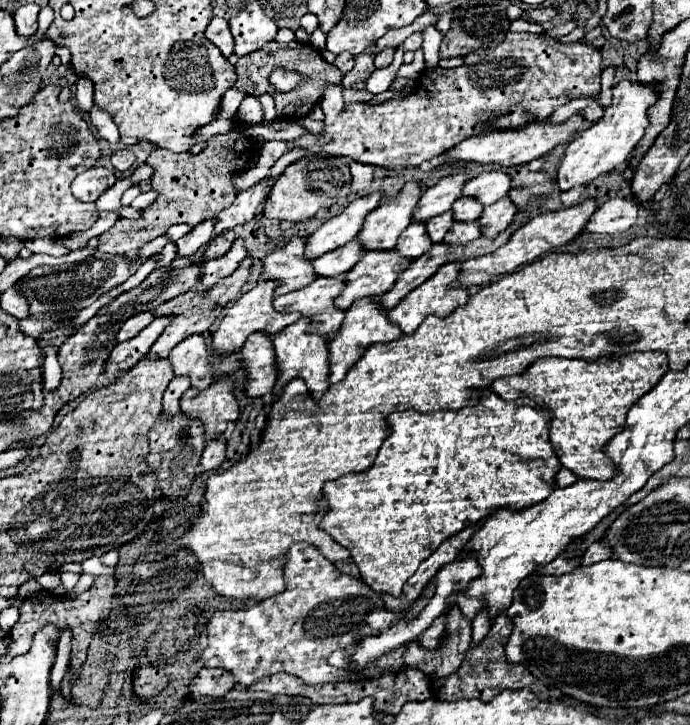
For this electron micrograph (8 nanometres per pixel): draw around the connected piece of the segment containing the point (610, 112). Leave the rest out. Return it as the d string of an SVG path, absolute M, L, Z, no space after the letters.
M623 78L613 86L613 102L605 108L603 118L593 122L587 130L579 132L577 138L573 138L563 154L563 160L557 170L557 186L559 190L571 190L579 184L589 184L603 172L615 170L619 164L629 160L629 154L635 150L637 142L643 138L649 116L647 110L657 102L659 94L657 88L643 82L633 82L629 78Z

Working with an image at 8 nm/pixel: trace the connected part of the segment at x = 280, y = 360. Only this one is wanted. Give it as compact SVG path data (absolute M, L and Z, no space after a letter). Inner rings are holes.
M301 318L291 326L285 326L279 334L273 336L273 346L275 346L275 354L277 354L277 364L279 364L279 380L277 386L273 390L275 396L281 394L285 382L289 382L291 378L303 378L311 396L315 400L321 398L321 394L329 388L329 350L327 350L327 336L323 334L311 334L309 332L311 320L309 318Z

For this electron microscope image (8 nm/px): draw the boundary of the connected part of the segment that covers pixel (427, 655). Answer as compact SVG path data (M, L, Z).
M451 606L451 610L445 612L445 622L445 636L437 648L423 648L415 640L407 644L403 654L407 666L419 668L429 676L439 678L453 674L459 668L463 654L471 644L471 622L461 614L457 606Z

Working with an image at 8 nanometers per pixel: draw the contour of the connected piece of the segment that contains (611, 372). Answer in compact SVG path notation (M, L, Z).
M631 352L625 356L601 356L597 362L587 362L583 358L539 358L531 366L527 366L525 372L515 376L497 378L491 382L489 390L499 394L503 400L515 400L515 398L531 398L539 406L543 406L551 414L551 430L549 430L549 442L559 458L559 462L577 474L579 478L589 480L607 480L615 474L615 468L611 466L611 460L603 454L603 444L607 444L609 438L615 436L625 426L625 418L629 408L647 394L669 370L667 356L663 352Z

